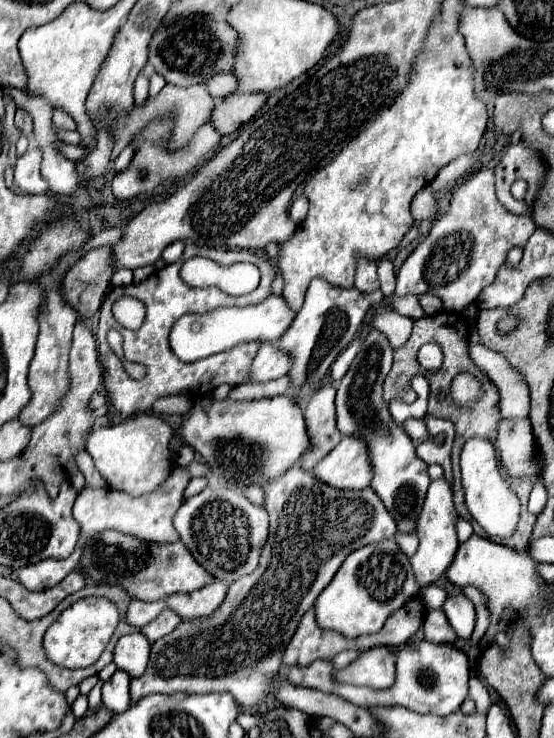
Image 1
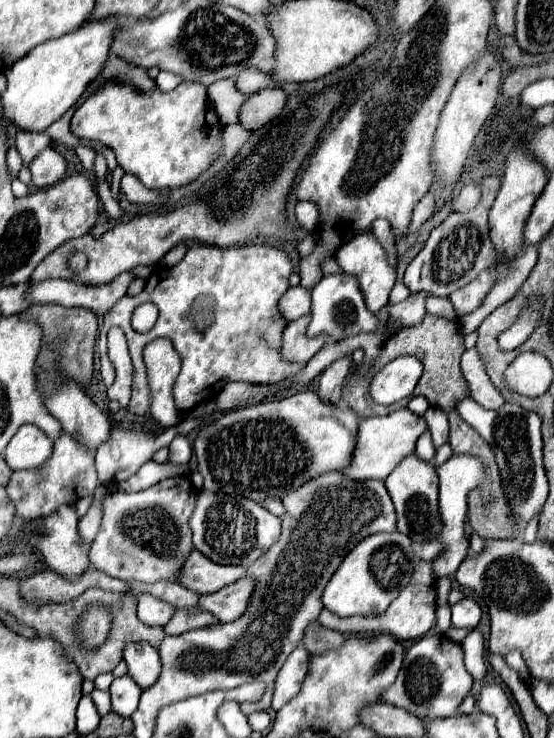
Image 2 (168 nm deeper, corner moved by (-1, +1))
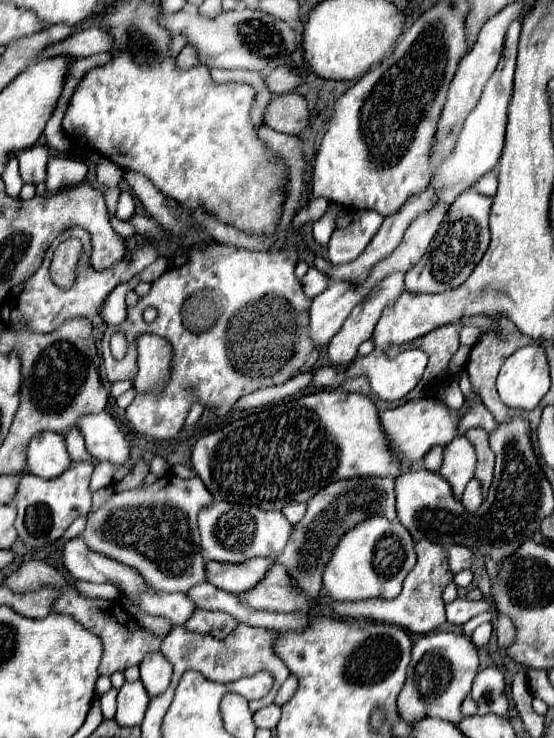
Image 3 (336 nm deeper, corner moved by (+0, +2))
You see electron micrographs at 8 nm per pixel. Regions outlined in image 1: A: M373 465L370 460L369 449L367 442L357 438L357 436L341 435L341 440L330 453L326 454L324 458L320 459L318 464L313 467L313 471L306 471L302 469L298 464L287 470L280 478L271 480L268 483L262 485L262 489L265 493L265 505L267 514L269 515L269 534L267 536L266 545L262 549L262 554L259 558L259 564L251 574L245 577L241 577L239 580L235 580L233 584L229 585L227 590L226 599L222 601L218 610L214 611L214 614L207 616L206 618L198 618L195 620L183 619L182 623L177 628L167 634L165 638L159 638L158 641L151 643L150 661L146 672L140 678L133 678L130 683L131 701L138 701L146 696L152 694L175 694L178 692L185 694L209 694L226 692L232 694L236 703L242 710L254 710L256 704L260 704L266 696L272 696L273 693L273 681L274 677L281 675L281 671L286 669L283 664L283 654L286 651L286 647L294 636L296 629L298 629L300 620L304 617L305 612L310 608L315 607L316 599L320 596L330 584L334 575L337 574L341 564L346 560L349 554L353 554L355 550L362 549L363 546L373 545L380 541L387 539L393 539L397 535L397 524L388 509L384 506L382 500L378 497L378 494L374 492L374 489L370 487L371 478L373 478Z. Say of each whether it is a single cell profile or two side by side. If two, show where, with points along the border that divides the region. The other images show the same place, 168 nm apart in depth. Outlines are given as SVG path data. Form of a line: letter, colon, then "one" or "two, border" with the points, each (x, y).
A: two, border (313, 471), (323, 482), (335, 488), (359, 489), (369, 487)

